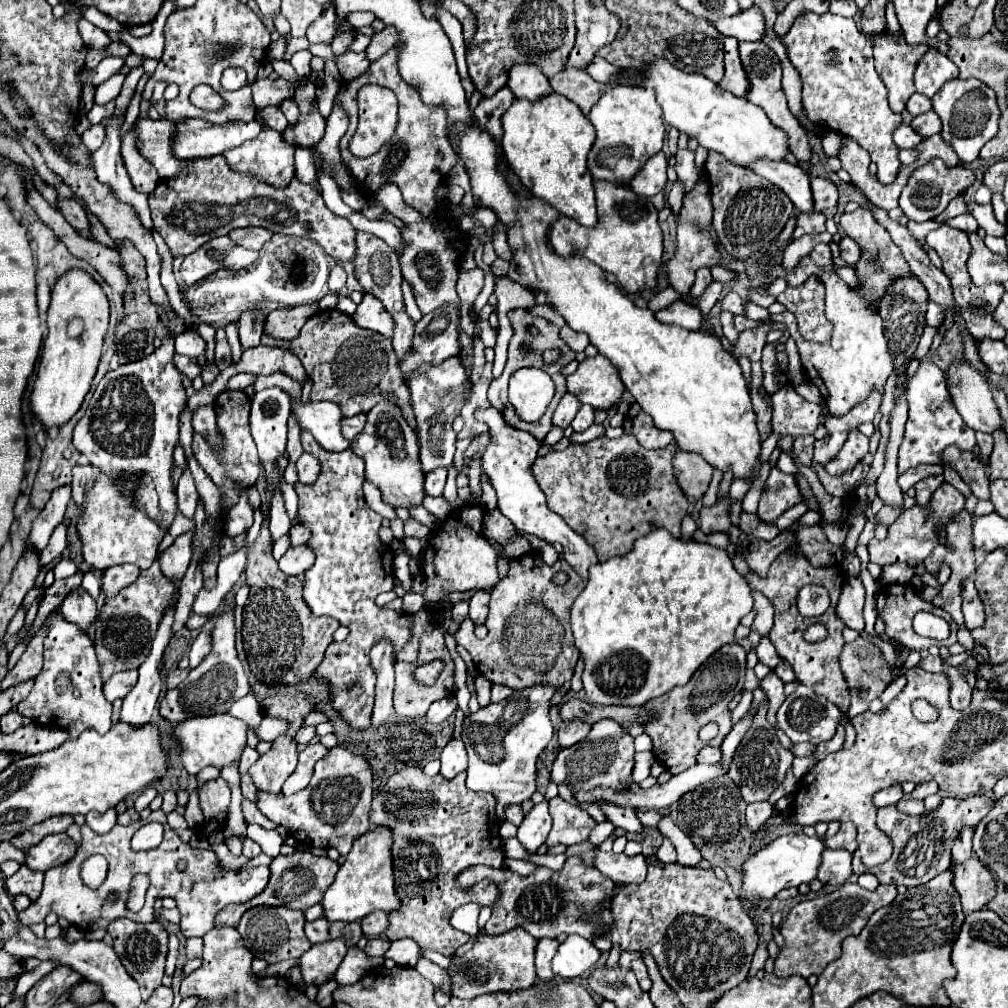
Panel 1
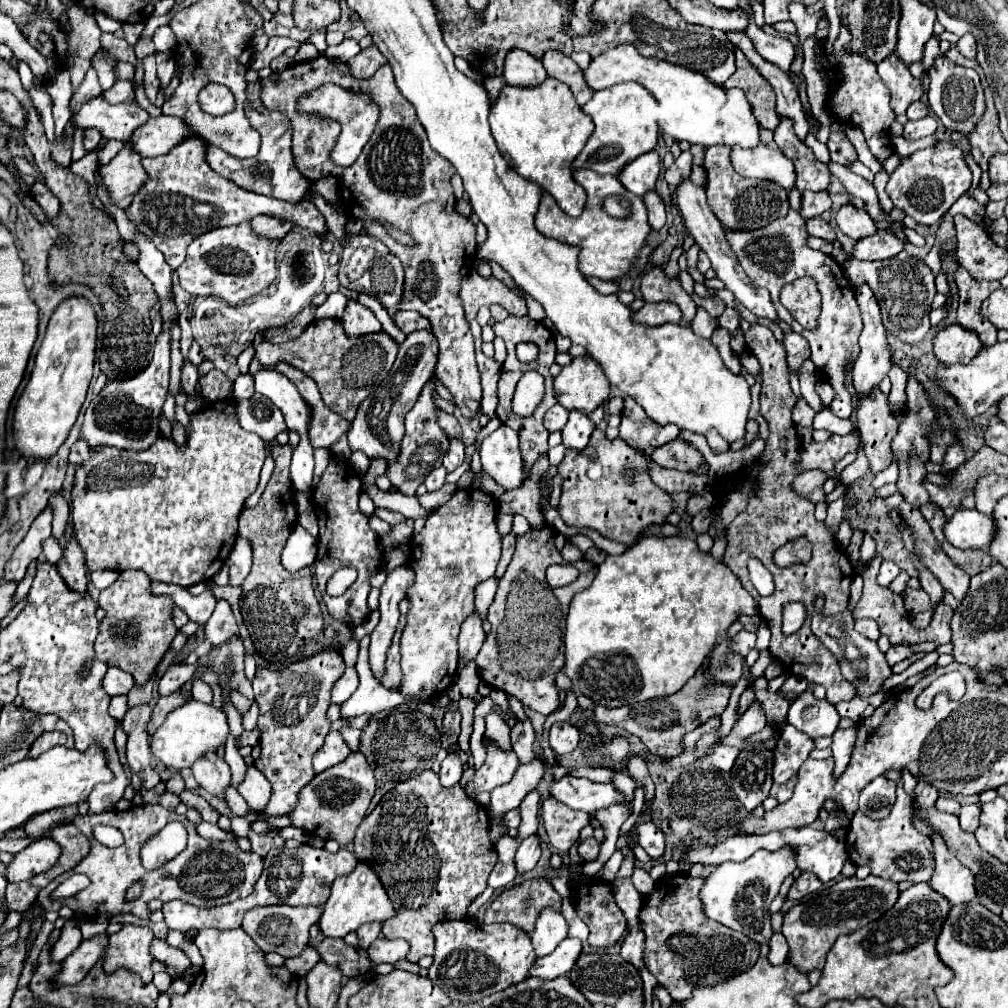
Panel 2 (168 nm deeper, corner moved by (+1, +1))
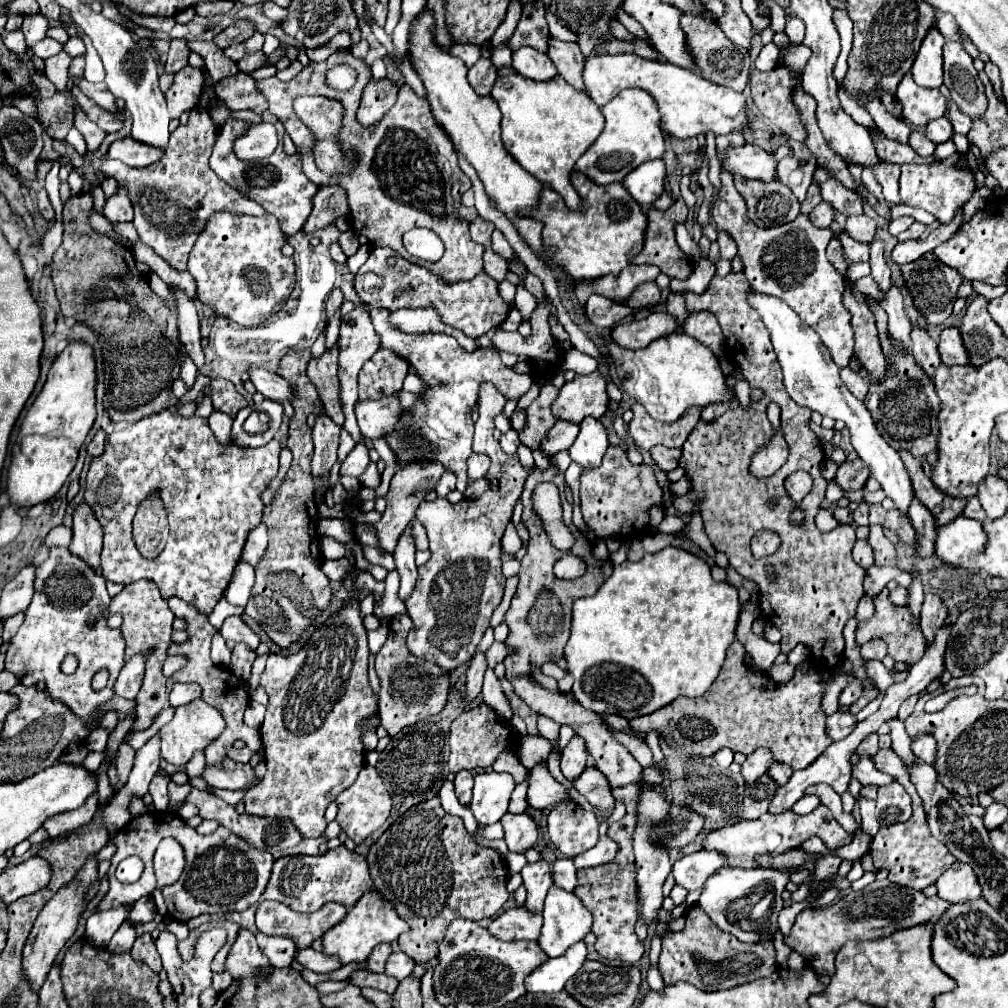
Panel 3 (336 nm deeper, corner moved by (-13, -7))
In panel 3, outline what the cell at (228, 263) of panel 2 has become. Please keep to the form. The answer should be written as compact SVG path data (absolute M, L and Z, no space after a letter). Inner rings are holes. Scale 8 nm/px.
M213 212L211 218L205 222L199 238L189 254L189 272L197 282L197 292L203 304L215 308L217 314L227 316L229 320L237 322L239 326L251 328L267 318L271 318L281 304L289 298L295 286L295 262L281 254L281 246L285 244L285 234L279 228L275 216L265 214L261 218L247 216L247 214L233 214L233 212Z

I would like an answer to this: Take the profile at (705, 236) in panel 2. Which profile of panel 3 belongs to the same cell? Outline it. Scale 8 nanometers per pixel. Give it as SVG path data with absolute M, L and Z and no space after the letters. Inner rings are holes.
M753 292L753 294L749 294L749 302L751 302L751 306L755 306L755 310L759 312L763 324L767 326L767 330L771 334L775 354L777 354L779 364L783 368L783 376L785 376L783 382L785 382L787 394L799 406L811 408L823 416L831 416L833 420L845 422L845 428L849 430L851 444L853 444L855 452L871 468L871 476L875 480L879 480L885 496L895 502L895 508L901 512L901 516L907 516L907 510L911 506L915 490L913 490L909 474L903 466L903 460L883 440L883 436L879 436L879 430L877 430L875 422L871 420L871 414L867 412L863 400L855 398L847 390L847 386L839 378L841 368L831 360L827 346L819 340L817 332L811 330L807 324L803 324L803 320L799 320L799 316L795 316L795 312L791 312L791 308L787 308L787 304L783 304L781 300Z

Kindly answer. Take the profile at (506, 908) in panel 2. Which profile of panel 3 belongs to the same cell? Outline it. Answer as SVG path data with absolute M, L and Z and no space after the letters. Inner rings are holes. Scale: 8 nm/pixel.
M509 908L499 914L487 930L497 940L537 940L541 928L541 914L529 914L525 908Z

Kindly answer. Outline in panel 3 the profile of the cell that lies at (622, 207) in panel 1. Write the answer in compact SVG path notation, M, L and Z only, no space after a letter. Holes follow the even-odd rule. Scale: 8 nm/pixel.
M579 170L571 172L571 182L577 194L583 198L581 210L569 210L565 206L565 200L555 190L543 186L537 204L521 208L519 212L521 216L531 216L533 220L543 222L543 246L555 246L551 264L563 268L565 276L569 276L573 282L595 280L607 274L617 276L627 264L633 262L635 254L641 252L647 216L643 208L635 204L631 196L627 196L627 190L619 182L595 186L595 182L587 180L587 176L583 176Z

